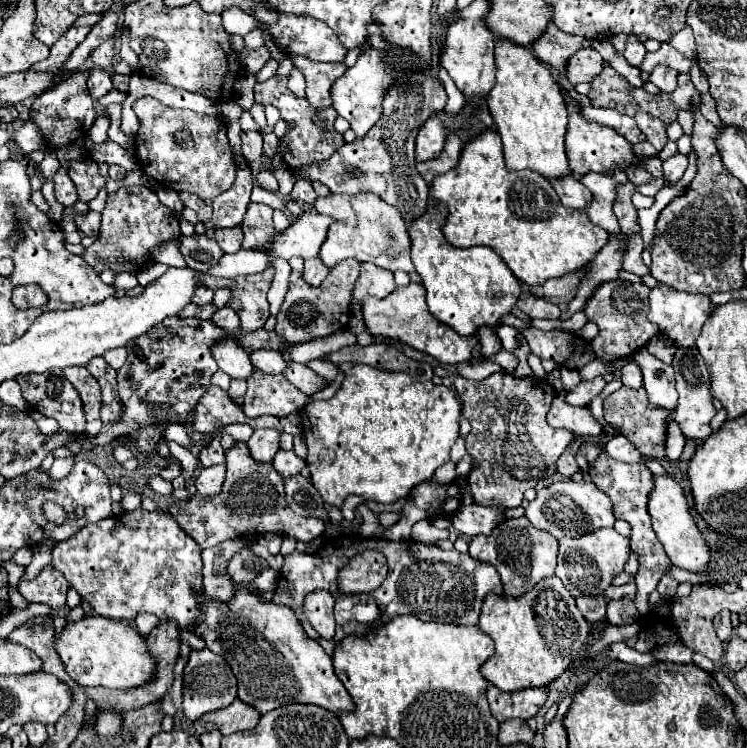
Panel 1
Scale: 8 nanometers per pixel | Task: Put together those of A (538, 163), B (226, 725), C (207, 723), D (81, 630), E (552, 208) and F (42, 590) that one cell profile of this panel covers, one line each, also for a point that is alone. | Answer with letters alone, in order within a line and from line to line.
A
B C
D
E
F

